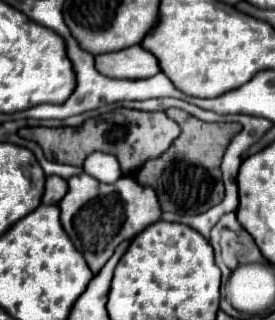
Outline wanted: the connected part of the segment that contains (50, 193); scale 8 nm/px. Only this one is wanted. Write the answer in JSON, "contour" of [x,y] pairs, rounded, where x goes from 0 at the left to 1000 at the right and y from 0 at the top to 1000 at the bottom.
{"contour":[[[167,553],[167,597],[160,597],[160,616],[153,616],[153,634],[160,641],[211,641],[218,622],[240,609],[247,597],[247,578],[225,553]]]}

